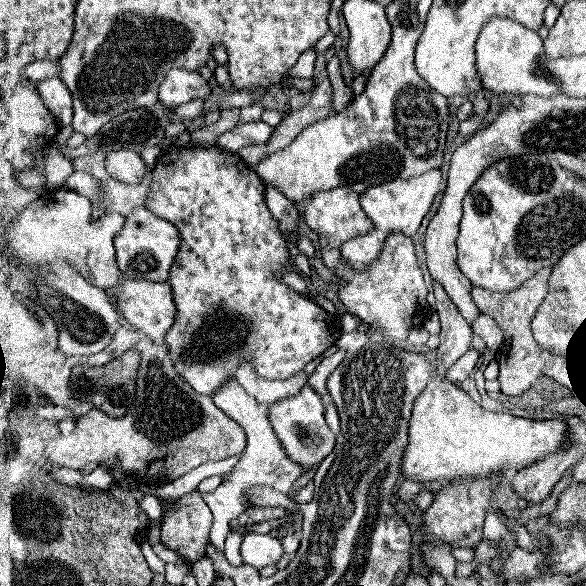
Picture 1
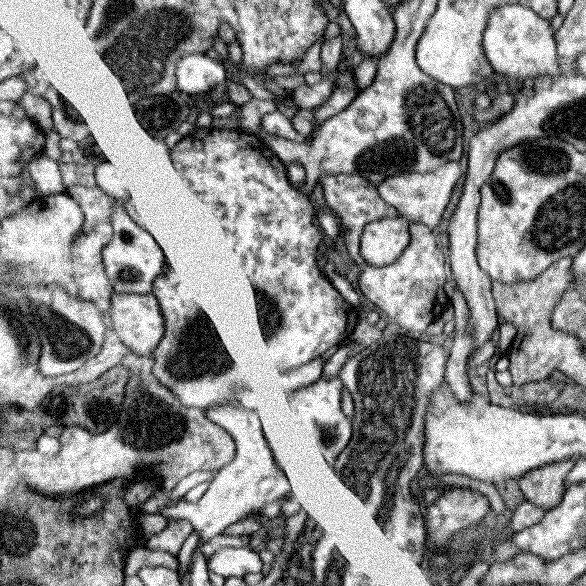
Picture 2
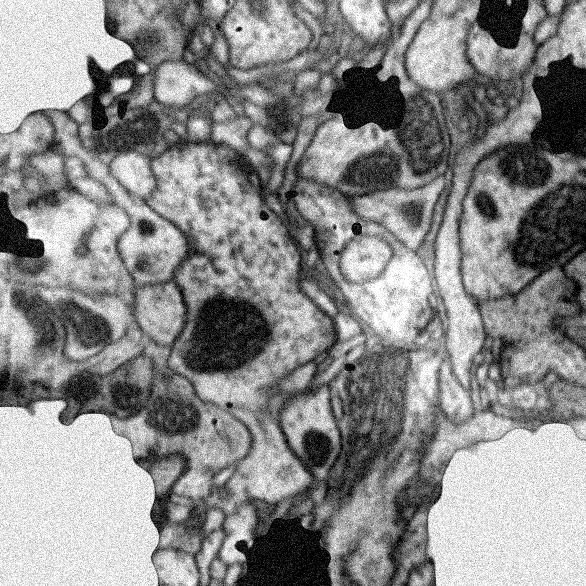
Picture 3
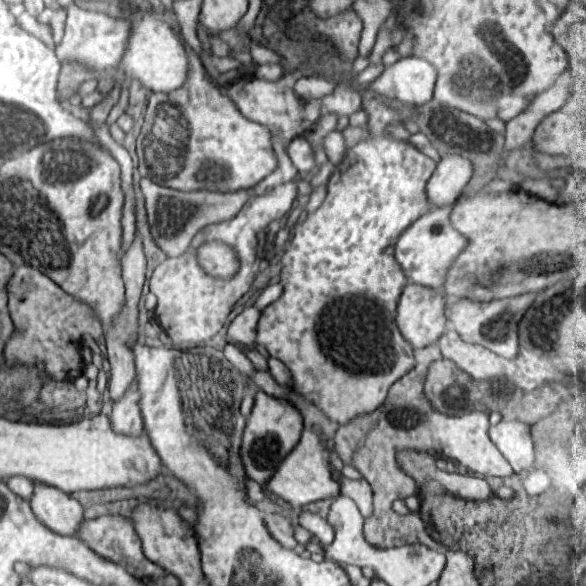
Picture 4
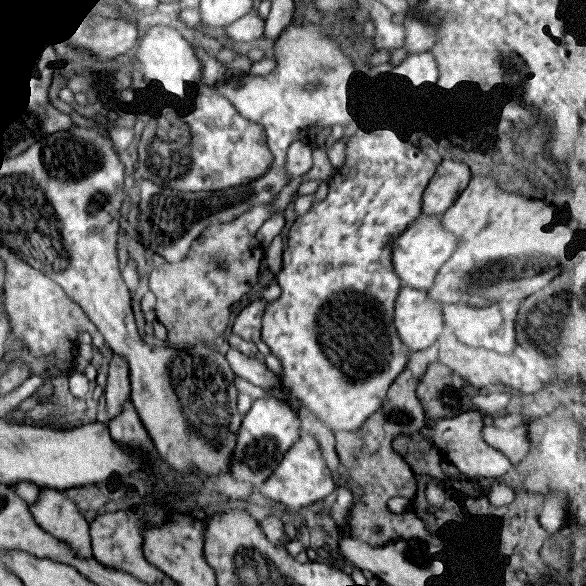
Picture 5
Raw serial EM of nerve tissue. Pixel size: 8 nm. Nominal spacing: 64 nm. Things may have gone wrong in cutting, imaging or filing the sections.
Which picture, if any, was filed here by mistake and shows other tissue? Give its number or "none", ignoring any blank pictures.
none

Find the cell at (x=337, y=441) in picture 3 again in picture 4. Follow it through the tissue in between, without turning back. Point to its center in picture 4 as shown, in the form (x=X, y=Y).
(x=272, y=430)

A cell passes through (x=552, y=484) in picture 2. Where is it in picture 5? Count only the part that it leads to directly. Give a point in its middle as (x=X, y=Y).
(x=55, y=516)

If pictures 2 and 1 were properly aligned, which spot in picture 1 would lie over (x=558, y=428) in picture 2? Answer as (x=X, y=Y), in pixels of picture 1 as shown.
(x=551, y=433)

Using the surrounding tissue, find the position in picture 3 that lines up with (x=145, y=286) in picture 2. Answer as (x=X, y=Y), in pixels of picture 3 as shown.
(x=163, y=274)

